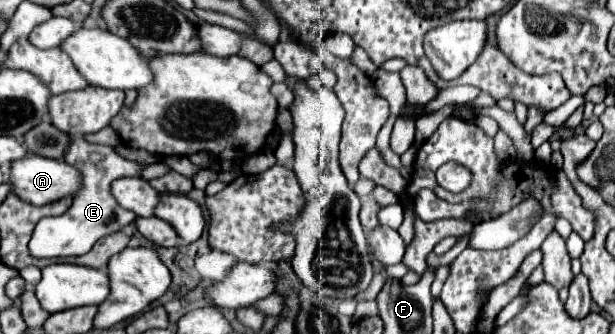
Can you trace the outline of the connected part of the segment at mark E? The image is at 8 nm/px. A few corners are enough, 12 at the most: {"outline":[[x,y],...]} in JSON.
{"outline":[[72,138],[64,160],[84,188],[62,216],[42,218],[34,258],[80,256],[136,214],[112,182],[140,172],[112,146]]}

